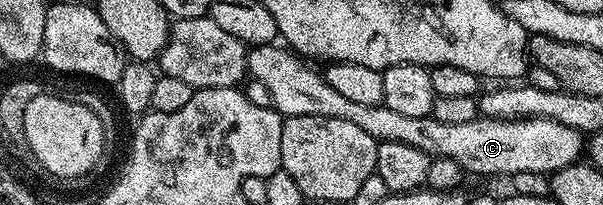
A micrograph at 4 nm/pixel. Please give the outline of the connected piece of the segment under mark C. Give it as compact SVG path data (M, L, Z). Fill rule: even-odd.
M272 43L269 45L256 45L247 54L247 71L248 74L254 80L265 83L265 88L269 90L271 96L271 103L273 108L278 113L282 113L284 118L300 117L301 115L313 115L314 117L328 117L329 119L349 119L349 123L354 123L355 126L361 127L361 131L366 131L367 134L373 135L373 139L377 142L380 141L392 141L393 143L409 143L411 147L417 147L419 151L425 151L430 158L444 157L445 159L453 159L460 165L460 167L468 174L471 173L544 173L544 175L550 175L558 171L561 167L569 167L576 164L580 160L579 157L584 156L585 153L585 137L584 134L578 133L573 127L567 127L565 123L557 123L553 119L545 119L544 117L518 117L512 121L506 121L505 119L497 119L496 117L484 117L480 116L478 119L469 123L441 123L433 116L430 117L418 117L417 115L400 115L398 111L393 111L387 105L370 105L369 103L352 103L346 95L340 95L340 93L329 87L329 83L323 78L322 72L317 68L310 69L308 62L304 58L296 55L290 48L284 47L279 43Z

